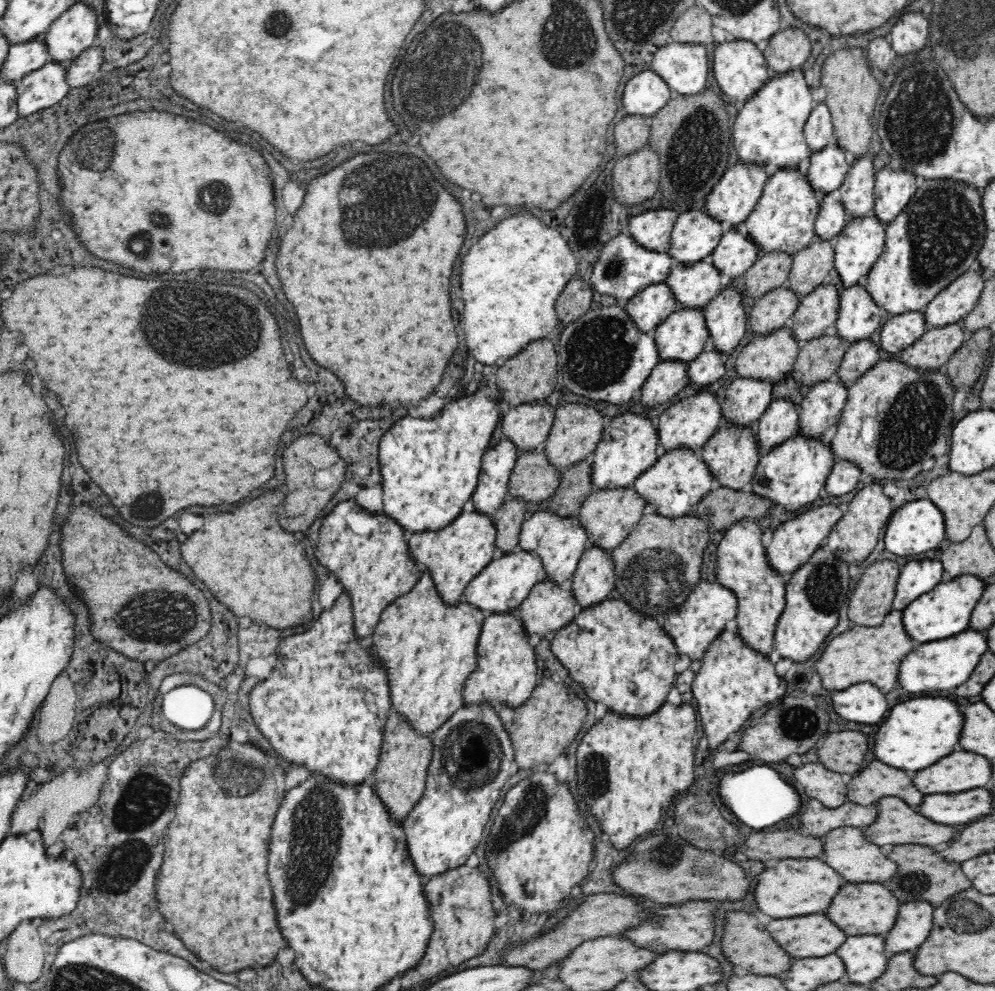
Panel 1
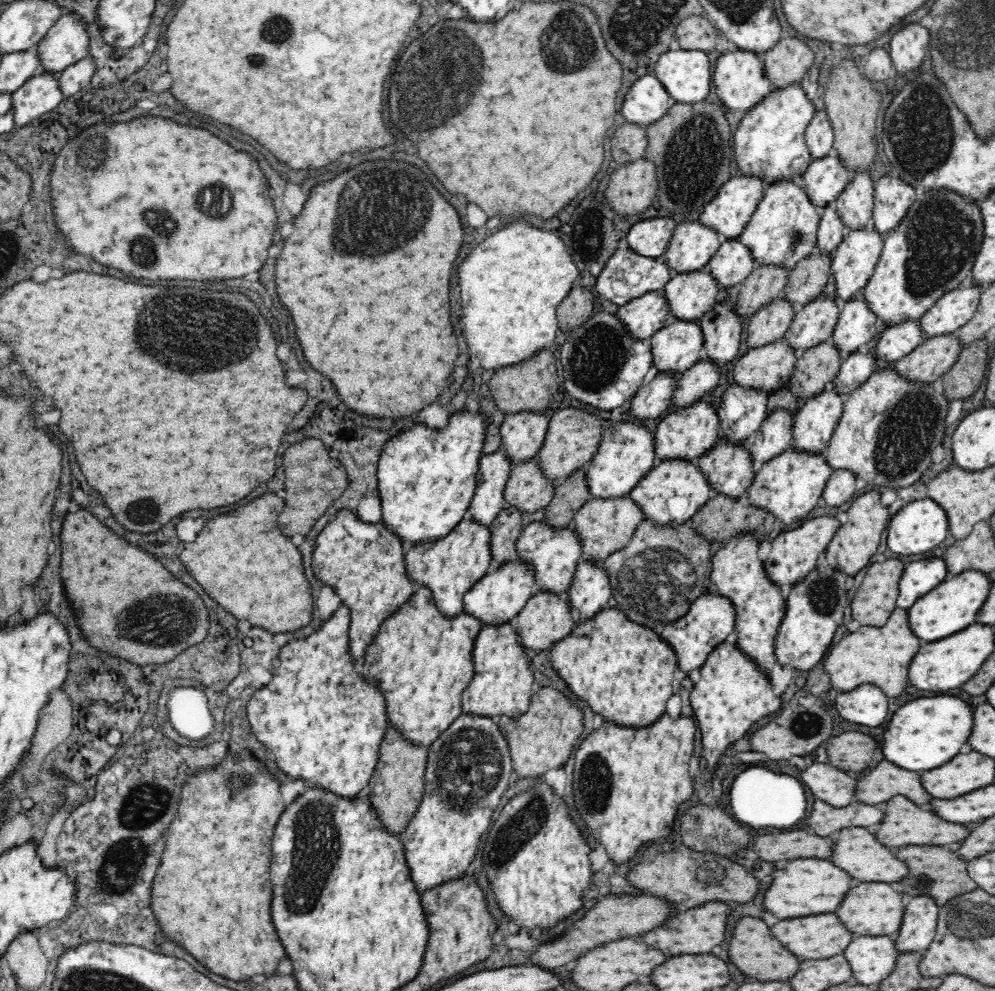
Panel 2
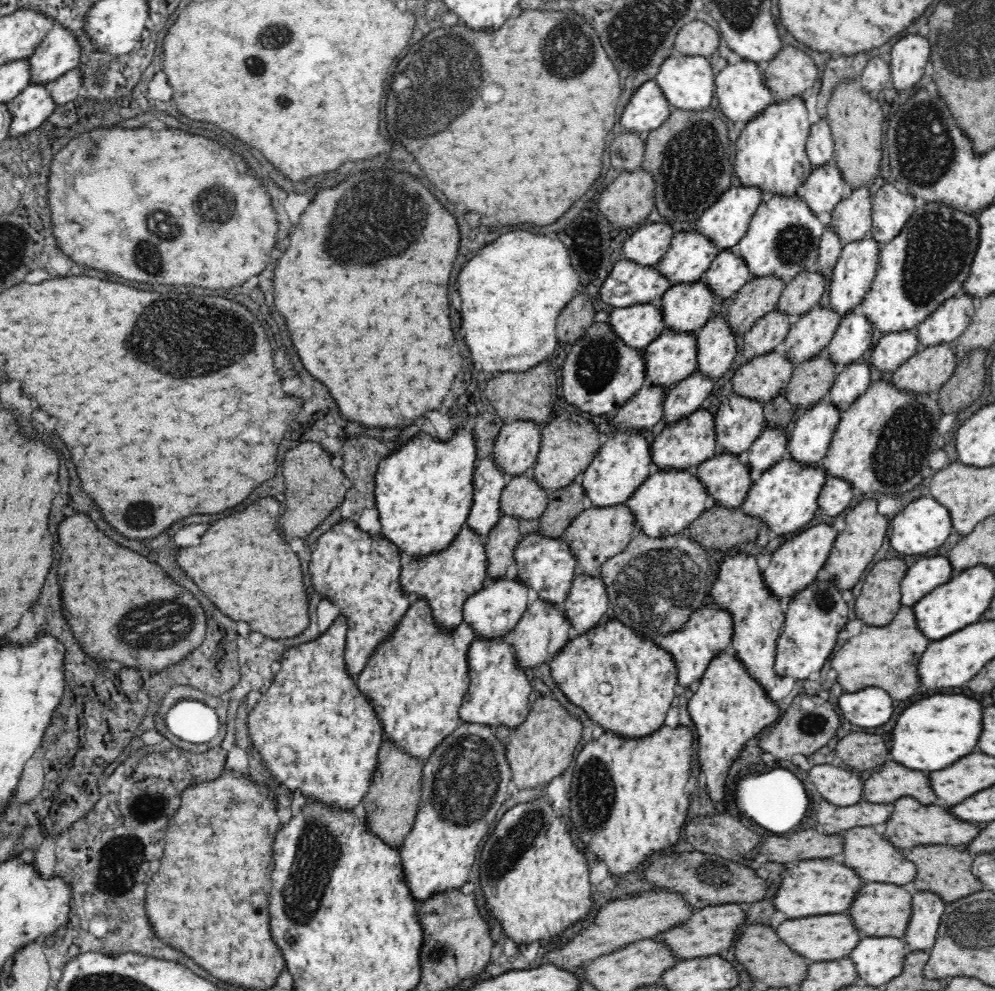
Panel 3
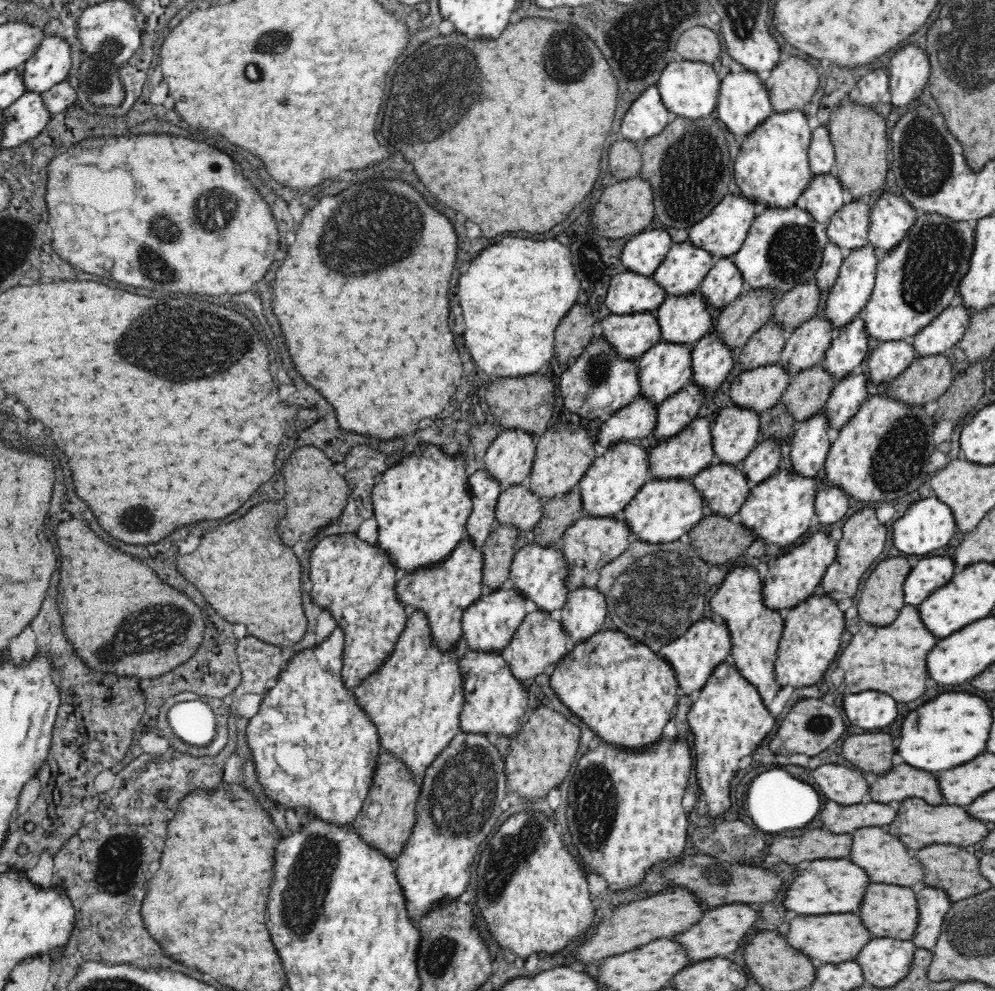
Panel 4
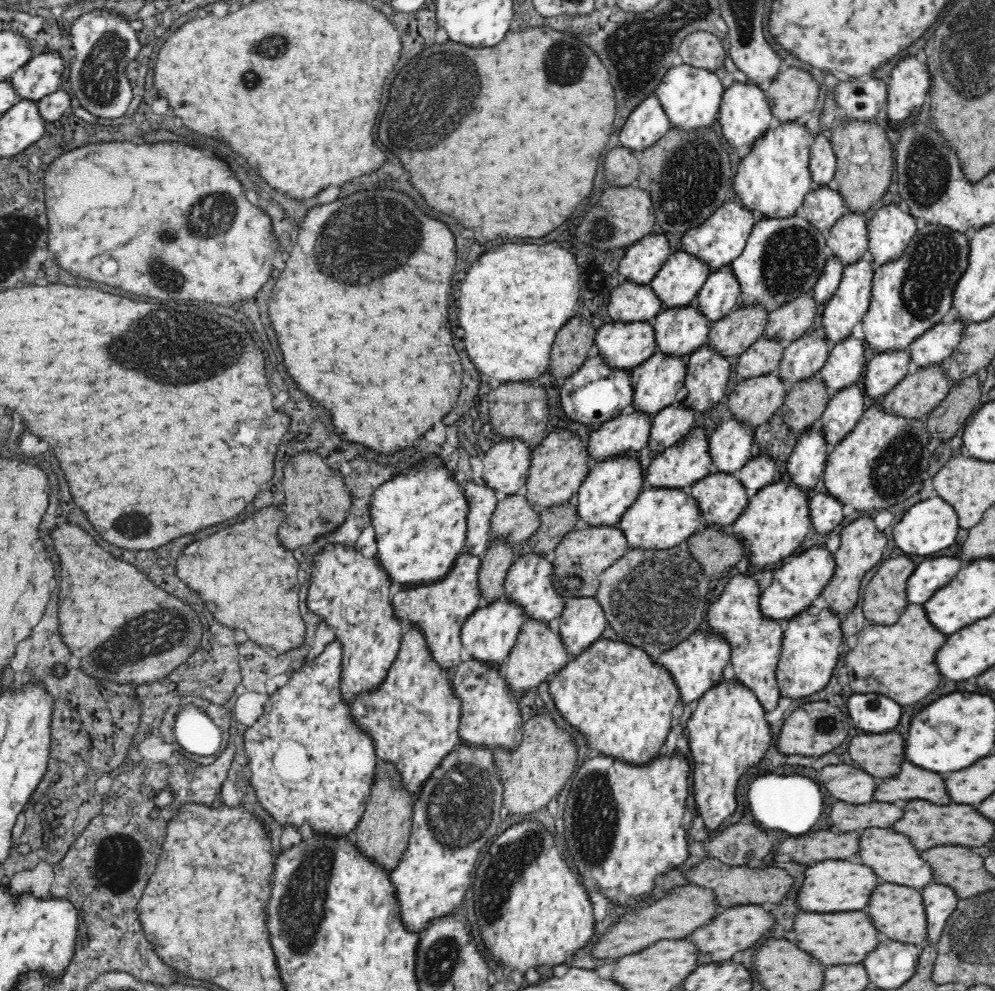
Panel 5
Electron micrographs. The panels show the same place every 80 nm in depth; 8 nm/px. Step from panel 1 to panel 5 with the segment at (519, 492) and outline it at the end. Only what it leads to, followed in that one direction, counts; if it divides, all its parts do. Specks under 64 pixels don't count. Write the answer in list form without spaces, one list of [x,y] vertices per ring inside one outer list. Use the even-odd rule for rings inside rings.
[[[526,496],[500,498],[490,520],[486,550],[498,541],[504,541],[510,548],[526,542],[539,526],[539,511],[528,503]]]

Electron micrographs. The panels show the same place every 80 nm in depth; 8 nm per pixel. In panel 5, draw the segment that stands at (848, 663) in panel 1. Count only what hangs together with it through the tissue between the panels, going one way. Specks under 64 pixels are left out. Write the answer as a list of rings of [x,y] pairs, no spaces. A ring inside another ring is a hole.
[[[910,604],[900,622],[892,626],[869,625],[860,630],[860,642],[845,657],[849,686],[858,693],[876,692],[896,700],[900,706],[910,706],[932,694],[942,682],[936,668],[936,652],[942,648],[946,636],[932,628],[922,604]]]

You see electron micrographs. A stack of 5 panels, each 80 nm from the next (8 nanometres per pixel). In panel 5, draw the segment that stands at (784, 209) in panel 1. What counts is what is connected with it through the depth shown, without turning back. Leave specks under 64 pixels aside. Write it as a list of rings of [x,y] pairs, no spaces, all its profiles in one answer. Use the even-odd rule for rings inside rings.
[[[797,214],[789,219],[757,220],[747,238],[742,254],[737,256],[736,261],[730,265],[733,276],[738,279],[738,285],[740,285],[739,307],[745,309],[752,305],[760,305],[770,314],[800,295],[812,297],[814,285],[822,276],[822,272],[824,272],[824,268],[826,268],[832,255],[825,235]]]

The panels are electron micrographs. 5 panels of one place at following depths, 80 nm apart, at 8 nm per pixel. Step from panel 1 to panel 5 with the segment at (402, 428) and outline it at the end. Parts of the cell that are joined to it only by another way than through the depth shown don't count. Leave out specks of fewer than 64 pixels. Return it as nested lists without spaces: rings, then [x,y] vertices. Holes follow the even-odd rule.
[[[428,458],[424,464],[412,468],[408,474],[400,474],[381,484],[373,494],[370,508],[370,524],[376,533],[379,564],[400,588],[427,585],[443,579],[453,567],[459,554],[465,552],[467,542],[468,501],[463,487],[448,475],[446,466],[436,458]]]

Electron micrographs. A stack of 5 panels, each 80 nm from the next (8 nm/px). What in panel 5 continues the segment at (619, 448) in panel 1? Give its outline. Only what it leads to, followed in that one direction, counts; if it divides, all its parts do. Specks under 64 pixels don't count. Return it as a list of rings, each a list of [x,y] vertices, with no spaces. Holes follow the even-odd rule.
[[[631,455],[591,464],[591,469],[577,492],[576,511],[582,527],[618,526],[622,515],[642,492],[642,466]]]

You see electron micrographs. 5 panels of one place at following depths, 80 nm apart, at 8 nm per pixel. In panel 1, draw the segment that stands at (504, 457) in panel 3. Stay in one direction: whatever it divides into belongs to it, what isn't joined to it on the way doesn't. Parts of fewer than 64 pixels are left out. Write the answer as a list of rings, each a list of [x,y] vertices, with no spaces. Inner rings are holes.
[[[549,403],[522,404],[514,408],[506,408],[503,414],[501,428],[503,438],[514,443],[520,453],[538,450],[548,438],[554,420],[555,409]]]

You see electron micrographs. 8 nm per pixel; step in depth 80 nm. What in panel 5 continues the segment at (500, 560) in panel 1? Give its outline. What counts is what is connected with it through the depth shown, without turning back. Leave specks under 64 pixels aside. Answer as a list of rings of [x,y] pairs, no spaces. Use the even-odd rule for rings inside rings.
[[[500,598],[494,601],[494,604],[487,605],[486,608],[476,609],[476,612],[464,622],[461,632],[465,658],[478,660],[495,670],[500,670],[512,647],[516,646],[520,630],[527,620],[524,609],[507,598]]]

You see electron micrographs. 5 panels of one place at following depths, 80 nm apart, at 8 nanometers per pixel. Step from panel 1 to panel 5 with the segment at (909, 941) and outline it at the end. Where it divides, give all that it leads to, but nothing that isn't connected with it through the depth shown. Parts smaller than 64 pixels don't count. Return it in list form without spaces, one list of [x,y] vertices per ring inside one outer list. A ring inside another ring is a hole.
[[[928,884],[921,892],[927,918],[926,944],[936,946],[950,915],[957,909],[960,898],[952,887],[944,884]]]

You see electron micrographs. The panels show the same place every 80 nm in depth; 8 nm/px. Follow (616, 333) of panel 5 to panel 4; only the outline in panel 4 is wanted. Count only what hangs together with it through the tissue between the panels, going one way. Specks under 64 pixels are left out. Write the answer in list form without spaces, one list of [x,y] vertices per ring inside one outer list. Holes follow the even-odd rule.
[[[638,313],[635,315],[612,315],[602,320],[602,337],[612,345],[612,350],[620,359],[637,362],[642,355],[660,342],[660,327],[655,313]]]

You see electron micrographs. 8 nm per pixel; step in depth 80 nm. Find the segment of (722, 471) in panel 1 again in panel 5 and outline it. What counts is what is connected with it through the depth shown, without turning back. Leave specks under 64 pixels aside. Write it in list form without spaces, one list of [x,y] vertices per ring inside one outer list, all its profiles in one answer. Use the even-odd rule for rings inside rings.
[[[716,471],[696,481],[688,490],[708,527],[728,530],[748,506],[748,495],[738,477]]]

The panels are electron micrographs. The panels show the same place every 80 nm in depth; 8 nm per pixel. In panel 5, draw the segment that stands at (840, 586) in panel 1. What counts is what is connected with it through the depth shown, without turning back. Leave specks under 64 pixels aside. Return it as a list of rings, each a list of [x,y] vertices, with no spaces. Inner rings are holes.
[[[826,609],[807,610],[802,616],[792,618],[783,633],[781,655],[776,670],[779,692],[784,698],[791,700],[805,698],[824,690],[836,669],[840,658],[842,632],[836,614]]]

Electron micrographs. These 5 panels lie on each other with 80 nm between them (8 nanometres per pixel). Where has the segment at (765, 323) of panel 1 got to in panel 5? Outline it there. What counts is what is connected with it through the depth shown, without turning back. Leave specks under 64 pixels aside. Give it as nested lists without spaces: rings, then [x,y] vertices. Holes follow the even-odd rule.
[[[762,336],[739,356],[736,373],[743,380],[748,380],[777,372],[784,351],[785,346],[782,342]]]

